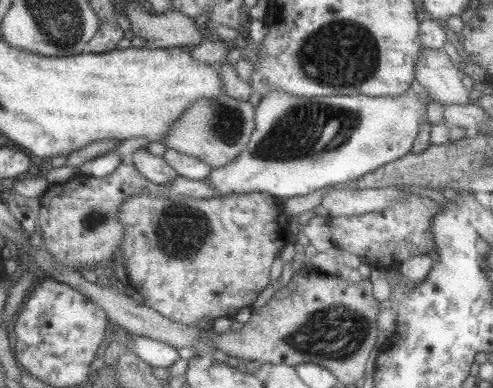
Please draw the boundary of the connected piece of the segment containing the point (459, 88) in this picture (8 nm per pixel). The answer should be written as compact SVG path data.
M444 49L420 50L414 65L414 79L424 87L431 101L448 104L472 103L460 76L460 69Z

